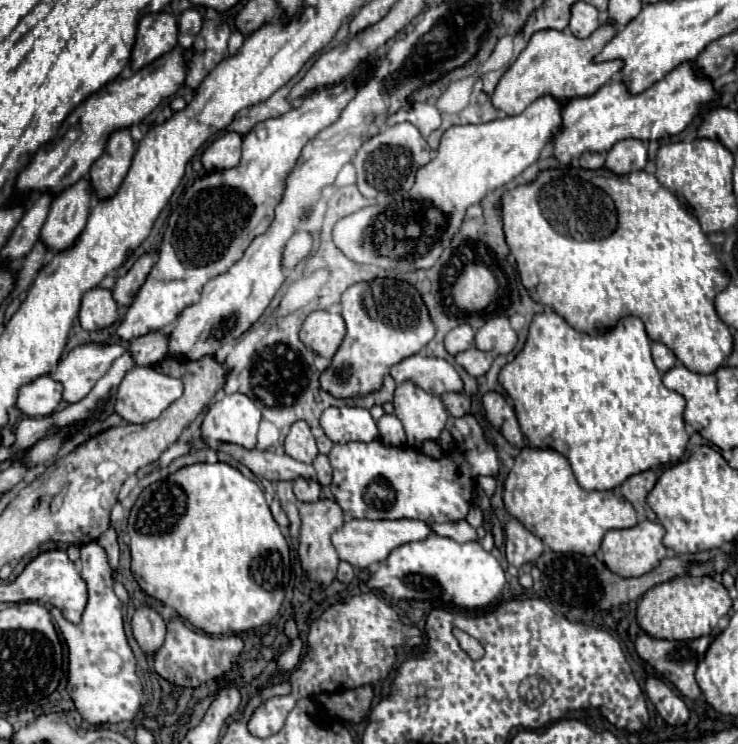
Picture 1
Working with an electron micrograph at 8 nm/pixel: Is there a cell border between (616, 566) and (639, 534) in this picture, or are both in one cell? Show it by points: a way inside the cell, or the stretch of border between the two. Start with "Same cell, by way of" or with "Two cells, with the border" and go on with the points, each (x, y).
Same cell, by way of (620, 546)

